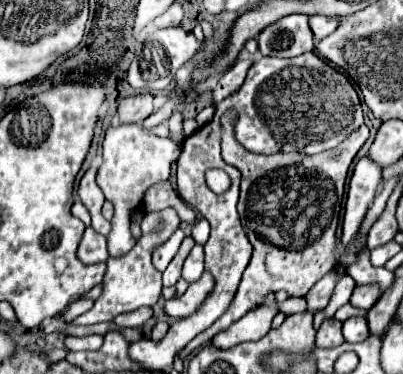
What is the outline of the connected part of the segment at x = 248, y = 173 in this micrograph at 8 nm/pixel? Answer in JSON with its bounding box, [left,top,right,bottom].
[180,113,368,358]

